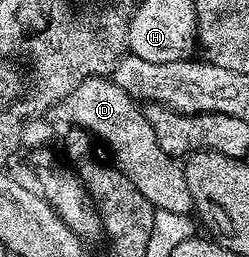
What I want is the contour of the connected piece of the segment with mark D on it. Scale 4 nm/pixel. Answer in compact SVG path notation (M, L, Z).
M106 76L86 78L86 82L82 82L76 87L76 91L70 93L64 100L62 108L63 111L68 111L68 116L72 119L71 123L75 127L86 129L91 136L96 137L101 145L108 144L109 150L112 151L111 159L116 167L122 174L126 174L126 178L130 178L130 182L134 182L134 186L138 186L138 190L142 190L142 194L146 194L146 198L152 203L153 208L174 210L174 214L183 216L187 216L193 211L190 186L186 186L181 161L167 156L162 150L162 146L158 146L158 138L154 136L154 126L150 126L144 108L141 107L135 96L126 94L126 90L122 90L122 86L118 86L115 80Z

